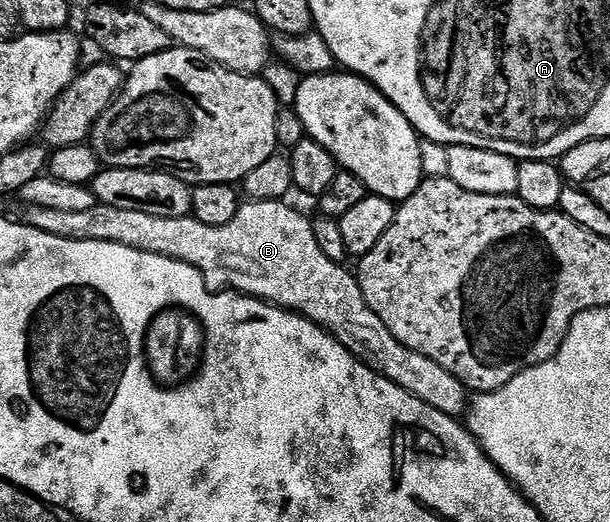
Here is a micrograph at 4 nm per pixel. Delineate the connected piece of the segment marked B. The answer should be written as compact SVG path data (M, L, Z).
M253 201L243 202L242 207L228 221L228 225L204 225L192 217L152 217L152 213L136 213L132 209L116 209L112 205L98 202L92 209L84 209L77 213L70 210L44 209L43 207L23 206L20 215L21 222L32 229L40 229L49 235L64 237L72 241L104 241L131 247L144 253L156 253L160 257L175 259L181 263L192 265L201 271L207 284L213 290L220 292L227 289L244 295L253 295L255 299L262 299L266 303L273 303L275 307L285 307L296 315L303 315L310 319L317 327L323 327L329 335L340 341L356 356L361 363L385 379L390 379L412 397L420 397L432 409L445 415L462 417L468 411L468 389L448 369L436 365L432 357L424 357L424 353L416 353L408 349L408 345L400 345L396 337L372 313L368 301L364 301L364 293L360 289L355 272L345 271L347 268L341 263L332 261L320 249L316 242L313 222L305 219L298 211L293 211L286 201Z

